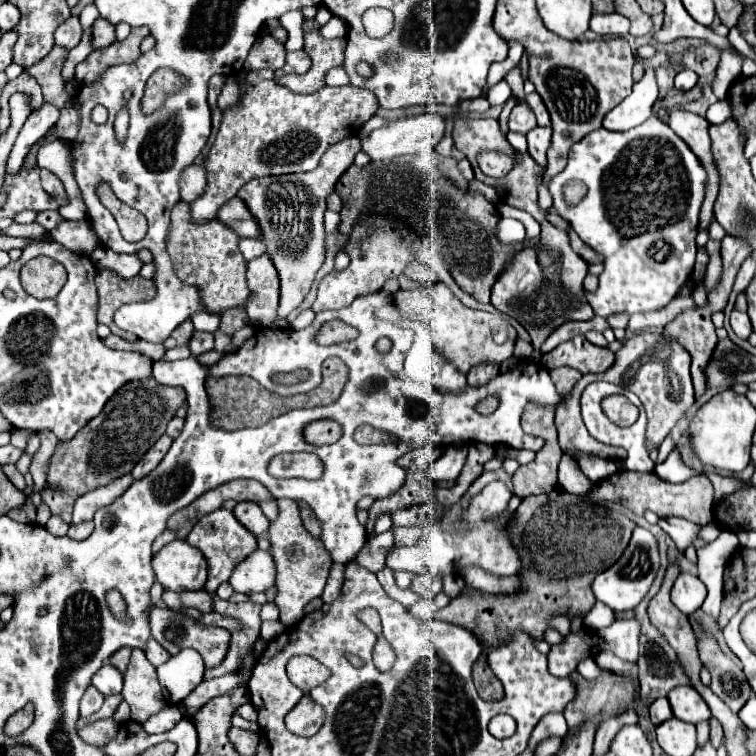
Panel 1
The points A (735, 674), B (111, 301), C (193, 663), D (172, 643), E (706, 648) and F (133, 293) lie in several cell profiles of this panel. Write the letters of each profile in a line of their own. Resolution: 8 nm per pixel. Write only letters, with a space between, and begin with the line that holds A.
A E
B F
C
D

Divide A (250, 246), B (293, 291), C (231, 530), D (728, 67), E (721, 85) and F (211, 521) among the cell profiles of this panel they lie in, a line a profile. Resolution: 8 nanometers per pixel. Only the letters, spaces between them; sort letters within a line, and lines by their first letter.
A
B
C F
D E

